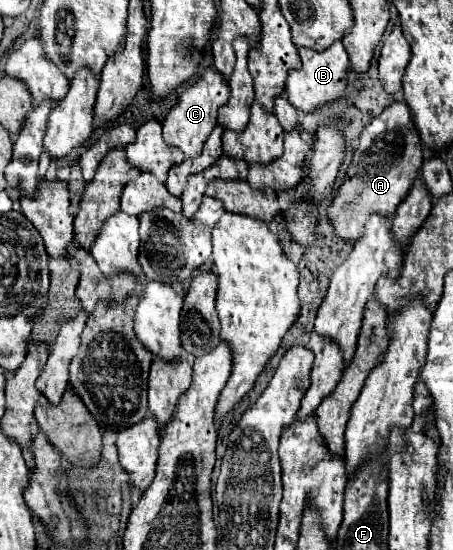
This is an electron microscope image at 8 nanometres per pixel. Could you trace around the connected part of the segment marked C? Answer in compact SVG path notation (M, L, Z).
M206 68L204 74L200 74L178 98L178 102L170 108L166 120L162 122L164 126L164 140L172 146L178 146L186 158L194 158L198 156L198 152L202 152L202 146L206 142L206 138L210 136L212 128L216 126L216 112L222 104L226 104L230 96L230 88L228 88L228 80L216 72L214 68Z

